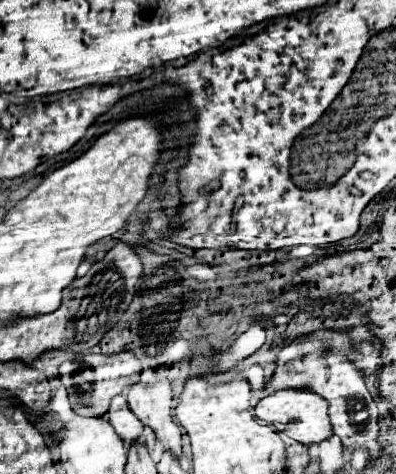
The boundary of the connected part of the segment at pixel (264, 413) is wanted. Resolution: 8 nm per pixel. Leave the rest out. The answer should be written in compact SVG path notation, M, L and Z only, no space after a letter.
M279 390L273 396L263 398L257 408L255 414L269 422L275 430L279 430L281 434L301 442L303 446L311 446L311 444L319 444L327 438L333 436L333 428L327 416L327 402L317 396L315 392L291 392L291 390Z

